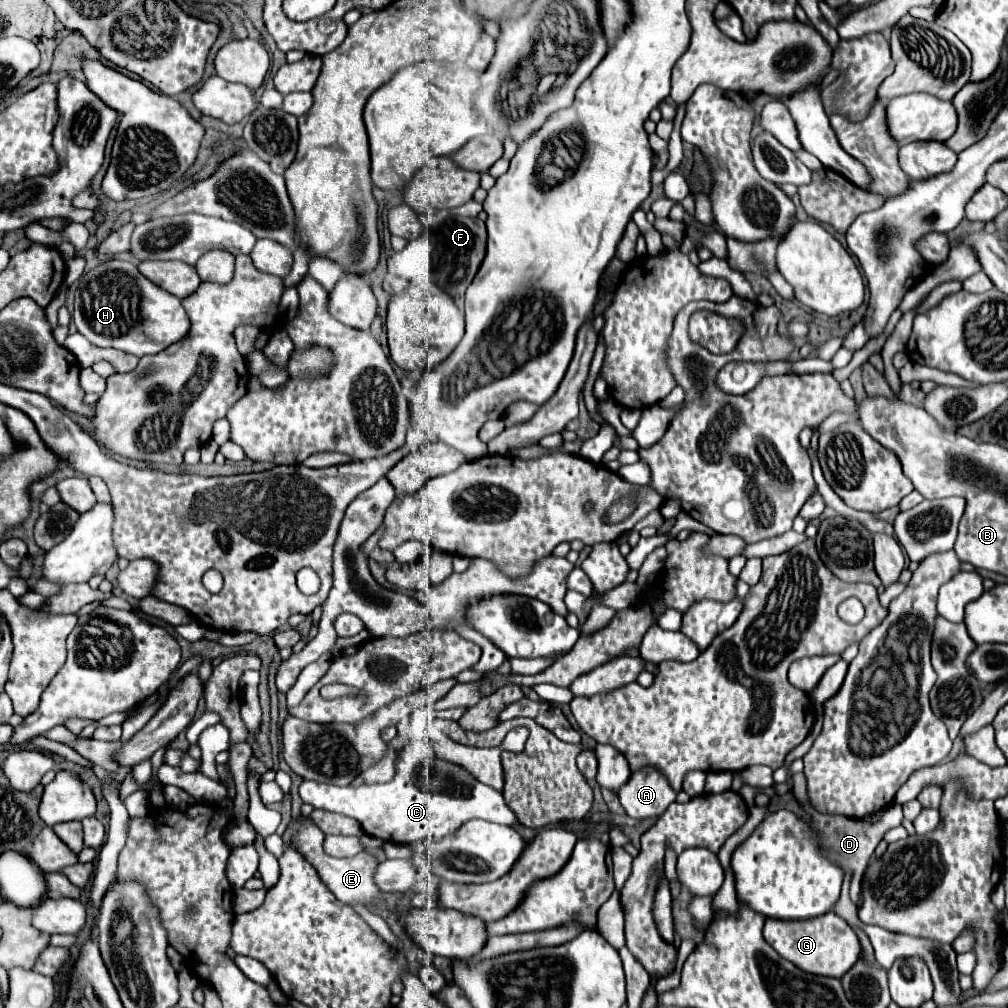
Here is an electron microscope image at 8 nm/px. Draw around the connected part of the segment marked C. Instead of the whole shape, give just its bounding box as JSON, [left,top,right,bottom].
[300,741,518,843]

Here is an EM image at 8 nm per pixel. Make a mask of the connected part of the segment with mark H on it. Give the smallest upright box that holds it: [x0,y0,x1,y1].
[74,259,190,357]

